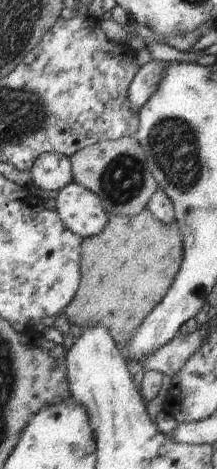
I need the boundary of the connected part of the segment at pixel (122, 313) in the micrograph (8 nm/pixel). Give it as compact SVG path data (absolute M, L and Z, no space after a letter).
M145 208L136 216L109 215L105 228L96 236L85 238L81 244L81 280L77 293L64 309L70 324L90 326L101 324L109 330L115 345L121 351L127 351L127 344L133 332L141 326L143 320L161 303L164 295L173 284L179 272L184 256L183 236L179 236L177 224L163 224Z

